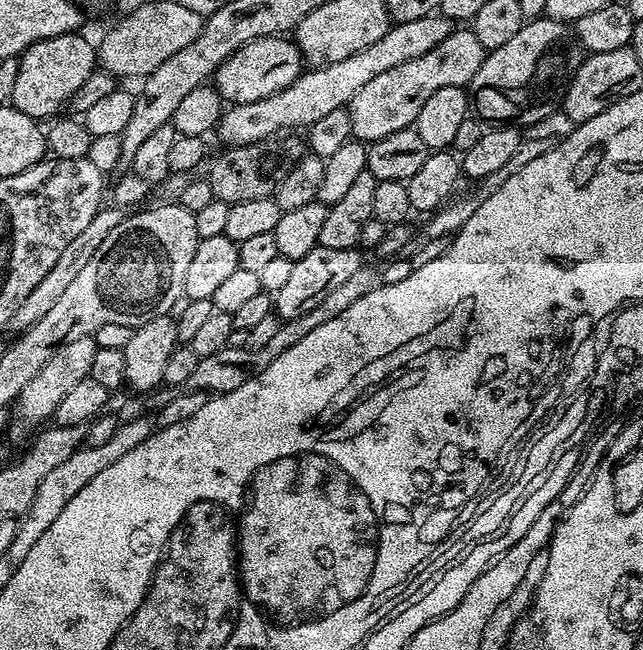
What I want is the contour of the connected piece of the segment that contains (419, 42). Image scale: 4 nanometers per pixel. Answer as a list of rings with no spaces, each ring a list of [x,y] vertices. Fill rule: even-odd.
[[[439,14],[418,18],[417,21],[391,25],[382,38],[378,38],[373,45],[366,46],[366,49],[358,50],[357,54],[352,54],[340,62],[311,67],[302,72],[290,86],[276,91],[268,98],[259,99],[258,102],[231,105],[221,115],[218,133],[220,132],[223,143],[236,147],[267,141],[275,137],[272,135],[280,130],[298,126],[306,128],[323,115],[347,107],[354,95],[371,79],[376,78],[383,71],[392,70],[405,61],[426,54],[448,38],[453,30],[453,21]]]

